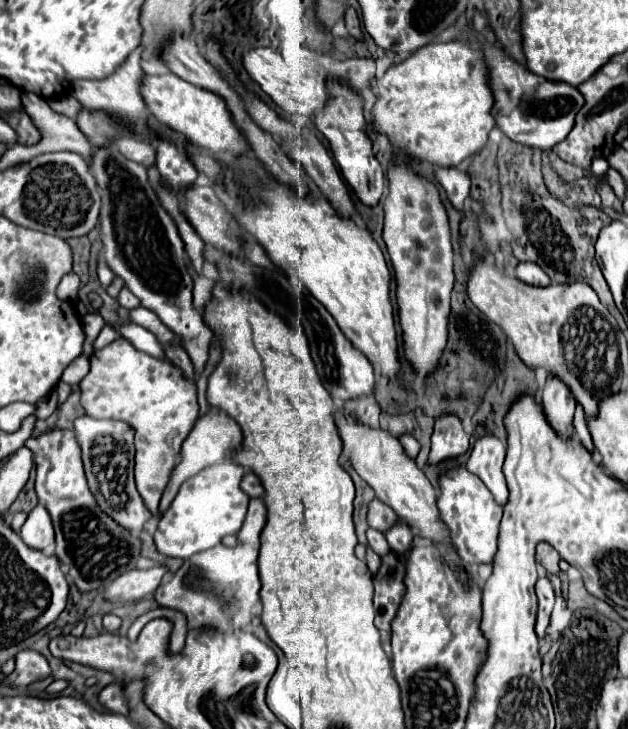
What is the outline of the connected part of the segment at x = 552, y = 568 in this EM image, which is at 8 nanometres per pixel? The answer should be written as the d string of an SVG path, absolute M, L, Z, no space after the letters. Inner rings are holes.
M539 542L537 544L537 562L549 572L549 574L559 574L559 554L553 546L549 546L547 542Z

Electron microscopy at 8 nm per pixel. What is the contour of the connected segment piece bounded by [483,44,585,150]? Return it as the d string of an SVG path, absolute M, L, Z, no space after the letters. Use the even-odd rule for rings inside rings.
M493 44L483 46L483 50L485 50L485 62L489 66L491 90L495 96L493 116L503 134L519 144L527 144L531 148L541 148L541 150L553 148L557 142L561 142L567 136L567 132L571 132L575 124L573 120L579 108L583 108L585 104L583 94L567 82L551 82L521 68L517 62L513 62L509 56L497 50Z

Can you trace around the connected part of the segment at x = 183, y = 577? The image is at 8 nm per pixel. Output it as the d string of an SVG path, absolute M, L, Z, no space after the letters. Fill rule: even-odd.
M251 498L249 512L243 528L239 530L239 546L225 548L223 544L195 554L185 560L185 564L173 574L173 578L161 584L155 590L155 600L161 606L181 610L187 616L189 628L215 628L215 630L233 630L249 626L253 618L253 606L259 600L261 580L257 570L257 552L259 552L259 536L265 528L267 508L263 498Z

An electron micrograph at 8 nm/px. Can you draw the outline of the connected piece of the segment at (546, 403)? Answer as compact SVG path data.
M547 376L545 388L541 390L543 396L543 410L547 414L547 418L551 420L551 426L563 434L563 436L571 436L573 434L573 412L575 412L575 398L571 398L571 392L567 388L567 384L563 384L563 380L559 380L557 376Z

